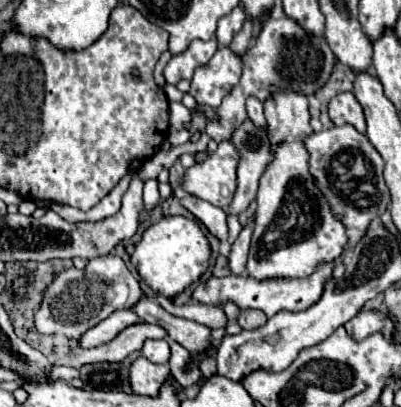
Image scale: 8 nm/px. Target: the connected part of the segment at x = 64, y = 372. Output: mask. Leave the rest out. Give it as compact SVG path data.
M53 367L51 373L44 377L41 382L53 383L55 379L63 379L63 381L69 381L69 379L75 379L79 377L79 371L77 369L71 369L71 367Z

